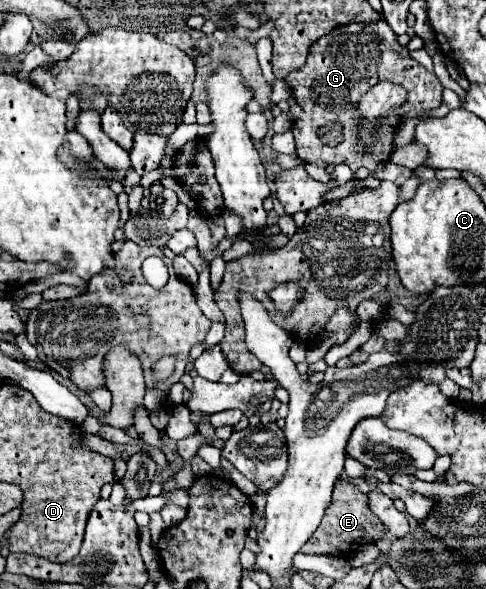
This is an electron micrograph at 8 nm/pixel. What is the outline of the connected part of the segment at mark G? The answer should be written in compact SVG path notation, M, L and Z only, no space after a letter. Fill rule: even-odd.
M383 19L371 25L341 25L329 35L317 39L311 45L305 67L291 71L285 81L291 87L291 95L303 109L291 129L297 143L297 155L303 161L319 167L335 167L345 163L353 173L365 167L371 173L367 179L359 181L353 177L355 185L361 189L373 189L381 185L373 173L379 163L389 161L389 157L395 153L397 147L393 145L393 137L401 125L401 119L409 111L437 109L443 103L443 87L437 75L409 57L409 51L397 43L397 37L393 31L389 31L389 25ZM379 81L391 81L405 87L409 91L409 99L405 105L397 107L397 111L391 111L389 119L381 123L381 131L377 131L379 139L373 143L373 151L369 151L371 155L357 155L357 149L353 147L353 143L357 143L357 115L353 115L353 107L357 105L357 99L361 99L361 95L365 95Z

